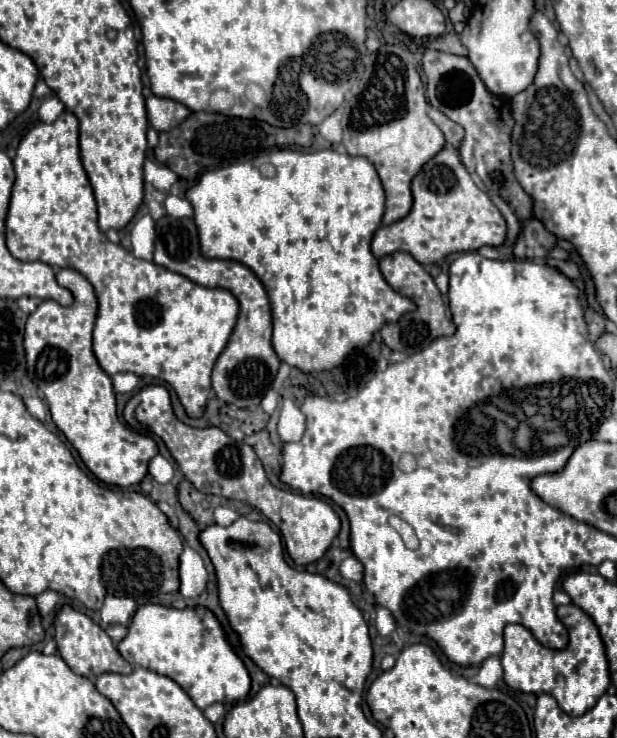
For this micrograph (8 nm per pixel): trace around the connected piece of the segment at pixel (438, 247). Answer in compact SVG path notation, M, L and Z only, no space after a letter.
M450 144L438 152L412 182L414 206L404 220L378 228L372 240L372 254L376 258L392 252L408 252L420 264L434 264L454 252L478 250L482 246L502 246L506 240L506 220L494 206L490 196L480 190L468 170L464 168L458 150Z

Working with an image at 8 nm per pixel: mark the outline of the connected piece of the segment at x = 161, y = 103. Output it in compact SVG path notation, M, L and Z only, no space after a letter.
M150 96L146 100L146 110L152 128L156 128L158 132L170 130L190 116L190 110L184 104L174 102L170 98L158 98L158 96Z

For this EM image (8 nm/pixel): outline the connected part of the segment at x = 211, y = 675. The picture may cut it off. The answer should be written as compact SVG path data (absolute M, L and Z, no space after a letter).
M160 604L140 606L118 650L132 666L154 670L178 682L200 710L216 702L240 702L250 692L248 668L234 652L218 618L204 606L184 610Z

